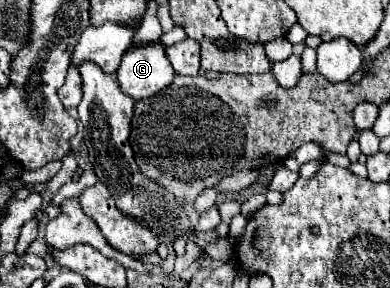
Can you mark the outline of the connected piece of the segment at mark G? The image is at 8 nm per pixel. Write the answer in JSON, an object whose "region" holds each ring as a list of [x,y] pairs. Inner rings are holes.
{"region":[[[162,43],[138,45],[128,49],[116,75],[120,89],[136,101],[156,95],[174,79],[172,65],[164,55]]]}

